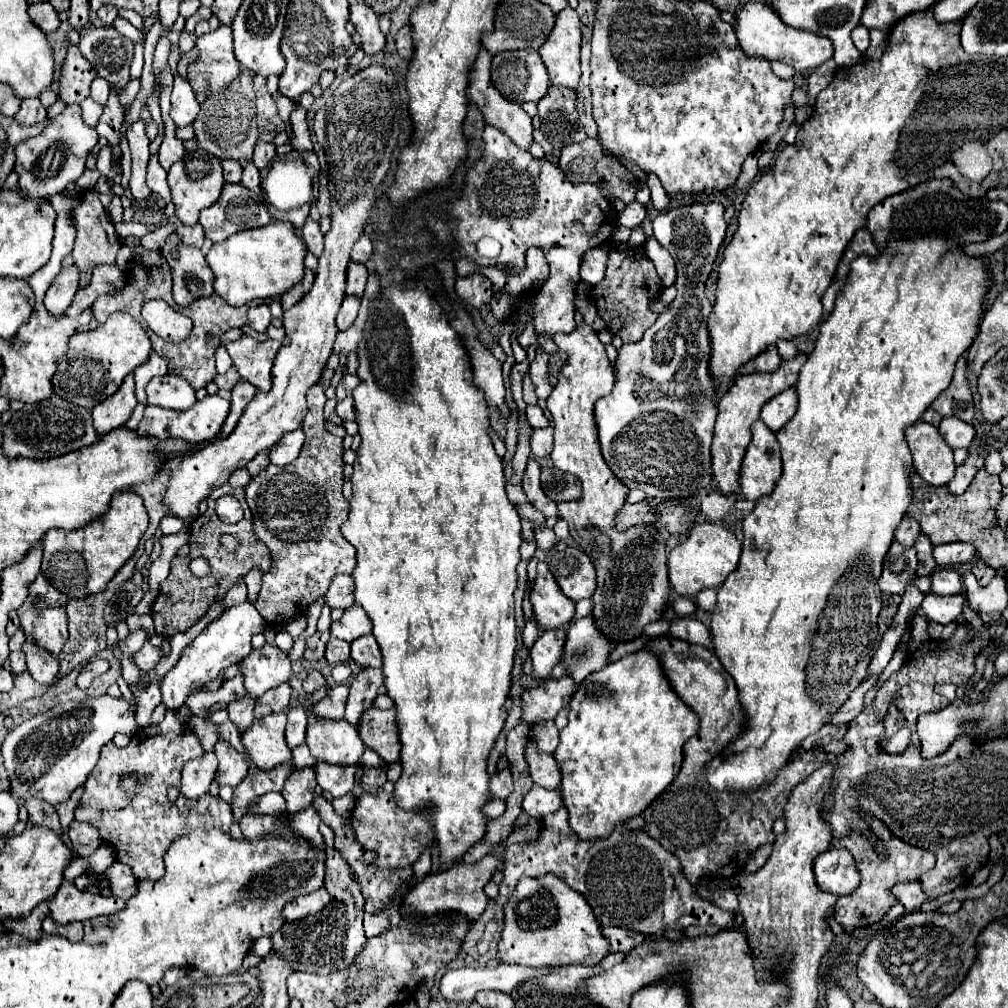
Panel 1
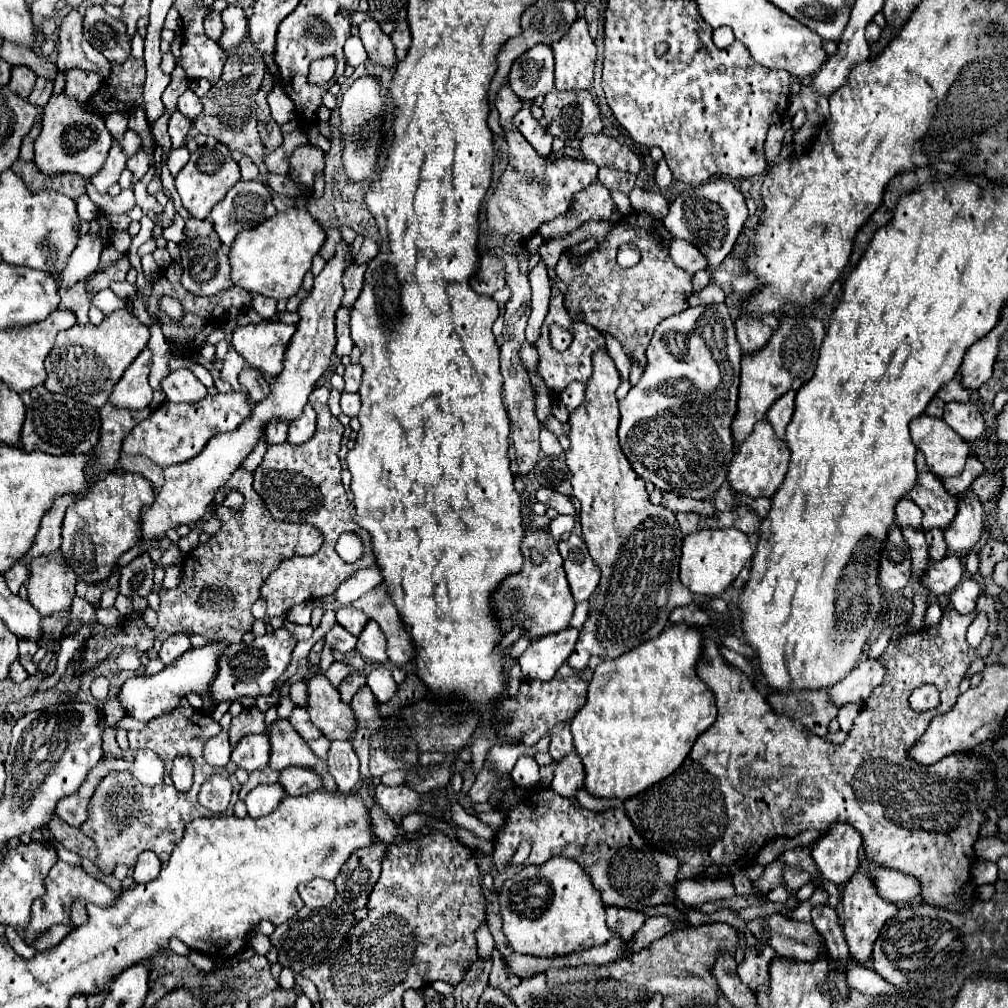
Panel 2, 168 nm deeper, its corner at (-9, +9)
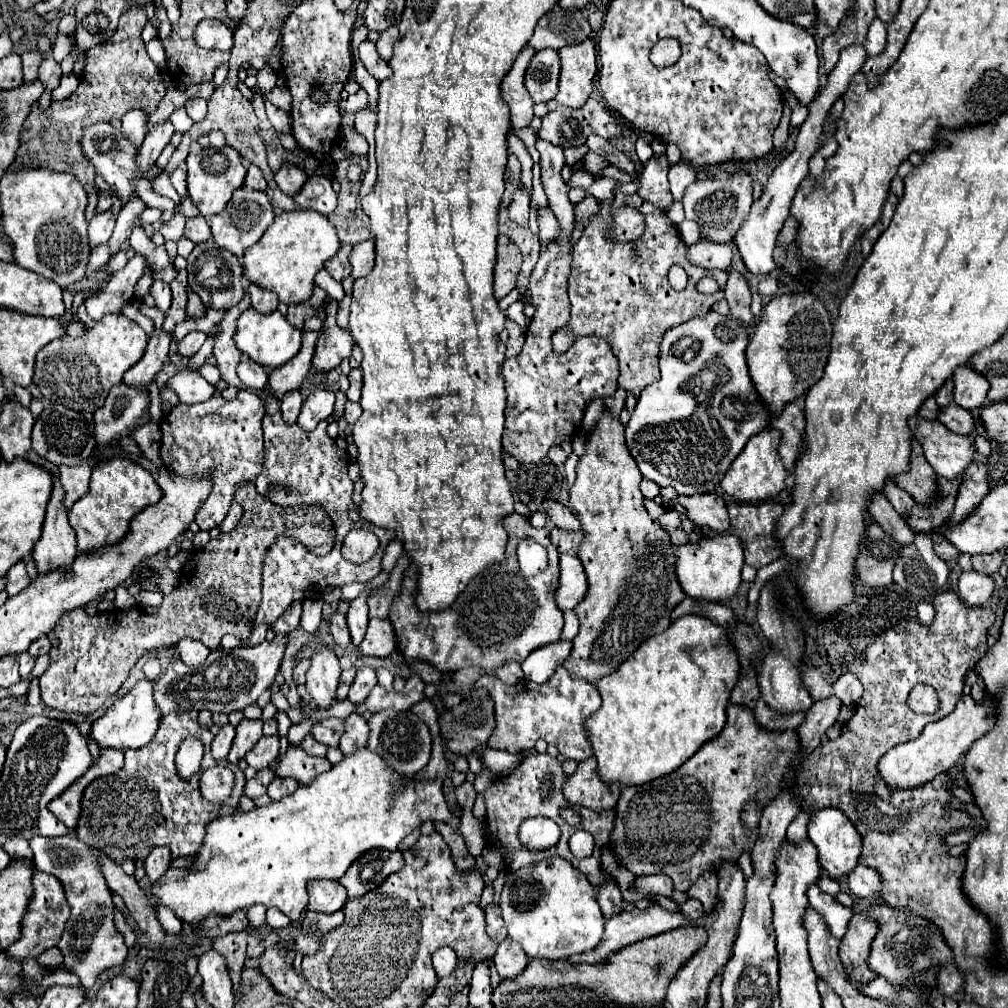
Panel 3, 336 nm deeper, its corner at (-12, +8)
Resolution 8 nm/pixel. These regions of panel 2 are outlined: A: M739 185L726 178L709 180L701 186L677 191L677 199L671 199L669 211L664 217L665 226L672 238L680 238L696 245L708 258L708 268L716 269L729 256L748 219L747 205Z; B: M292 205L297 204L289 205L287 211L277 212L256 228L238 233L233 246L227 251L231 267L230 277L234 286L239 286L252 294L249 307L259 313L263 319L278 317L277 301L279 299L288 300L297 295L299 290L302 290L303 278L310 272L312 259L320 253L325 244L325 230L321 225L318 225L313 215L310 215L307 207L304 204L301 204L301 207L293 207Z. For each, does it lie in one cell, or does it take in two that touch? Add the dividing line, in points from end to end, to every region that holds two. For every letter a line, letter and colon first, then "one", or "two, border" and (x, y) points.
A: one
B: two, border (252, 294), (258, 293), (277, 300)

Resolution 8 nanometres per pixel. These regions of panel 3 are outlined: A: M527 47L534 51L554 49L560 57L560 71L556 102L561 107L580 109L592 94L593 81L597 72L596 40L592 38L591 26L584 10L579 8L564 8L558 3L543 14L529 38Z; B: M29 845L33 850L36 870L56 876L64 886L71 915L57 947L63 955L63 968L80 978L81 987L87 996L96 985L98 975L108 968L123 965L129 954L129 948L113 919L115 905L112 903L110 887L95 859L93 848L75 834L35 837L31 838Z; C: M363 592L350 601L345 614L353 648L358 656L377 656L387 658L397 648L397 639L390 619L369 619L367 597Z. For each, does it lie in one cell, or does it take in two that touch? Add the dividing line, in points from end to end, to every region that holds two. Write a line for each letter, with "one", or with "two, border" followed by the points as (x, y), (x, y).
A: two, border (591, 37), (589, 36), (574, 44), (564, 45), (557, 50)
B: one
C: two, border (369, 619), (361, 642), (355, 649)

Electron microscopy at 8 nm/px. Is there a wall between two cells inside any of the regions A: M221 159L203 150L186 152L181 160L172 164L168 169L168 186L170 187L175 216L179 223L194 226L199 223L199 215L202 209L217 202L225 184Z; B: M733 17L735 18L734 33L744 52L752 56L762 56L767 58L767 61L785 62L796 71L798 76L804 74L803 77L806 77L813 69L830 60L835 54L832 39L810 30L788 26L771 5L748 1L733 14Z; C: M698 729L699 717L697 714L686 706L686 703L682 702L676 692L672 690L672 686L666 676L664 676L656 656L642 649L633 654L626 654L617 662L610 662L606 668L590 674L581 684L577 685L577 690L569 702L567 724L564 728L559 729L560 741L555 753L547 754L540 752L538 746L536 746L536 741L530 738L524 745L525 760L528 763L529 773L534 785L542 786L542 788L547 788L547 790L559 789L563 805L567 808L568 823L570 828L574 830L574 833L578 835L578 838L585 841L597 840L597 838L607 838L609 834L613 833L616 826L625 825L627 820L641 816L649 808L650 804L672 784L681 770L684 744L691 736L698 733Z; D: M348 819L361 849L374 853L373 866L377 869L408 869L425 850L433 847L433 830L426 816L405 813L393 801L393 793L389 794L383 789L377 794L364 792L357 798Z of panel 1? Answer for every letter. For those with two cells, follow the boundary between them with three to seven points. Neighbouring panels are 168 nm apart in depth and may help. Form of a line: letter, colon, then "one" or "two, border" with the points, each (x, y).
A: one
B: one
C: two, border (553, 754), (560, 774), (559, 788)
D: one

